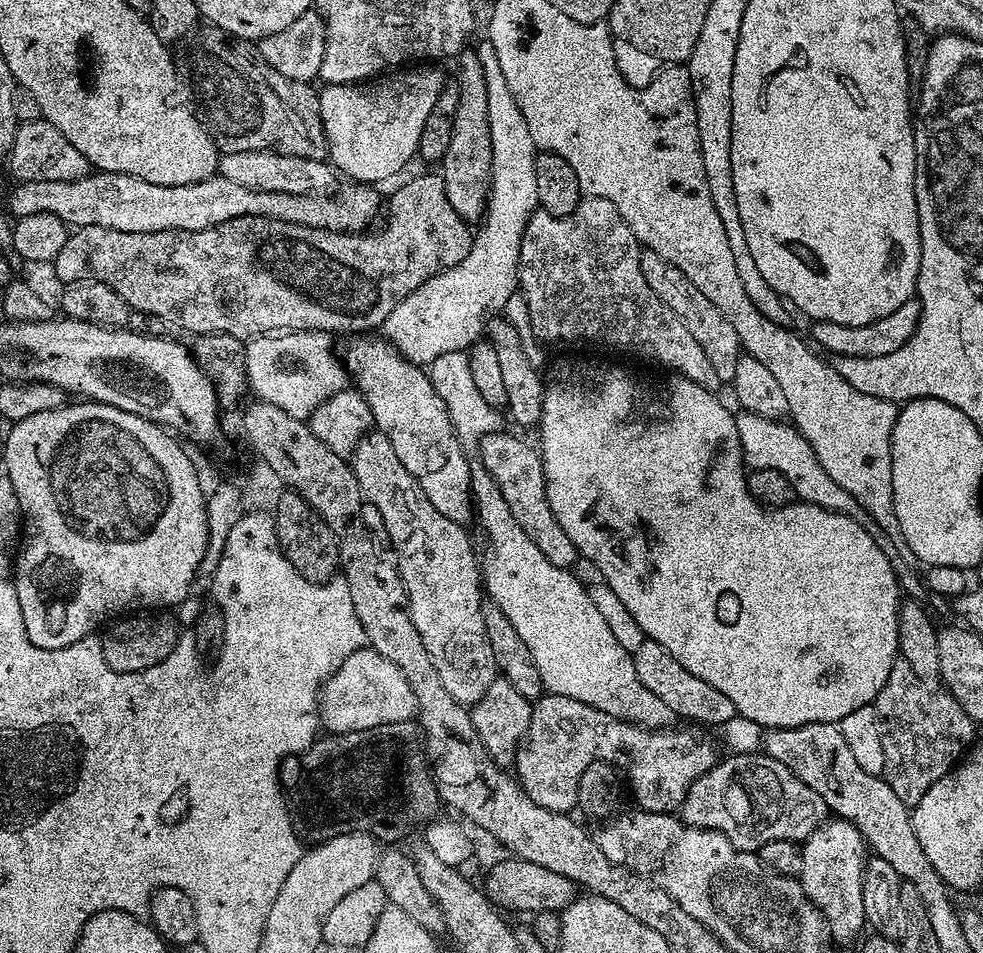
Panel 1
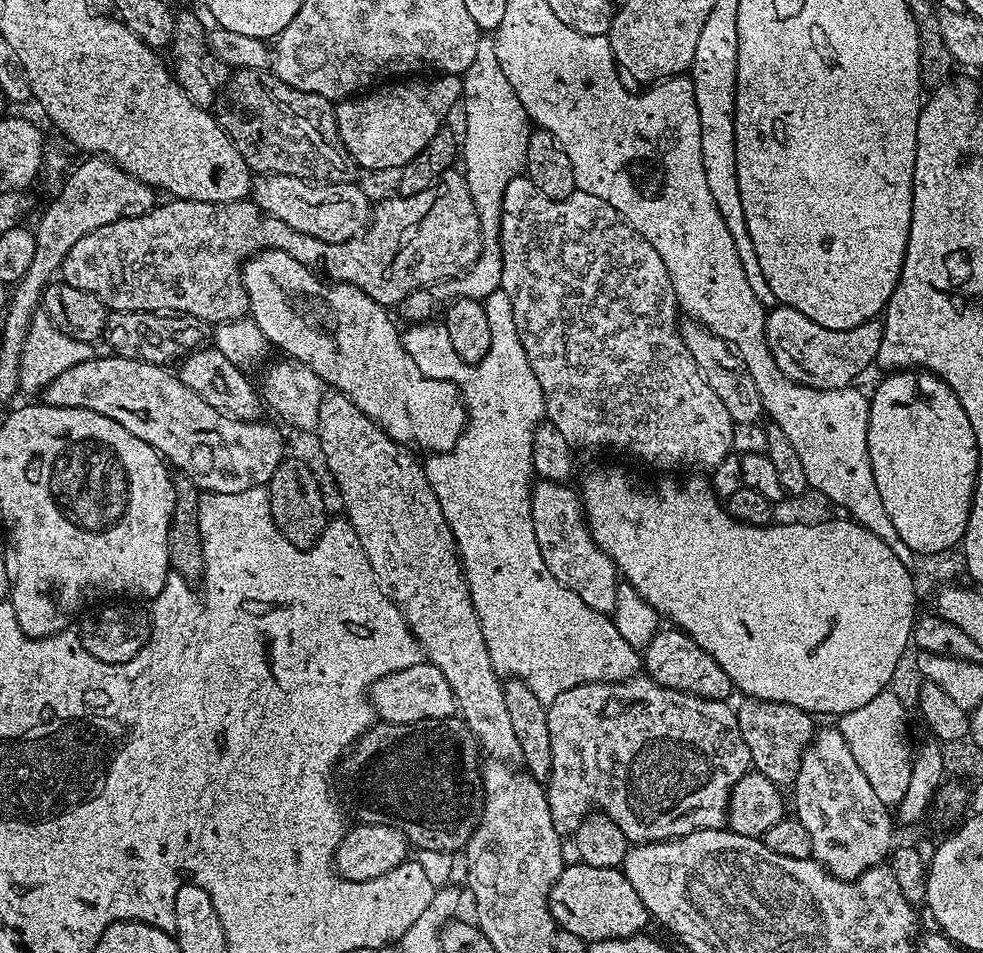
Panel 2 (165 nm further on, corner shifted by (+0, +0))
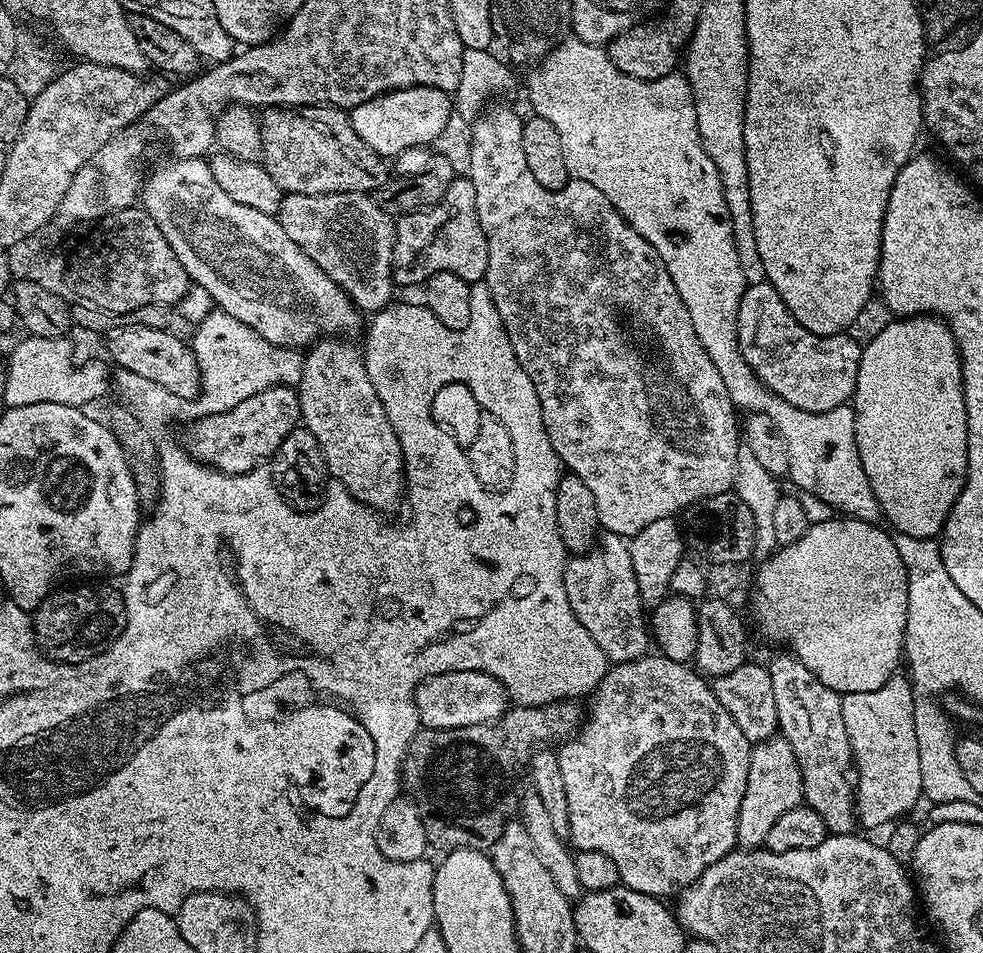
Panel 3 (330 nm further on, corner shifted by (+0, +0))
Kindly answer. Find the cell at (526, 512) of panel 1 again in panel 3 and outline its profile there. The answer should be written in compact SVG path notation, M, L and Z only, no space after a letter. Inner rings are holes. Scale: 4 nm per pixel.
M601 531L598 543L589 552L573 555L565 563L564 589L566 598L570 598L570 610L574 610L578 622L586 626L586 634L594 638L598 650L602 650L612 664L637 660L649 651L650 624L625 537Z

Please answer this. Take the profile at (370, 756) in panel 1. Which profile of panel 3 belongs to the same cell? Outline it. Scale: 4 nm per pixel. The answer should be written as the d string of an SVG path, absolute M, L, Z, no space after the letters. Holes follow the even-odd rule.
M575 699L559 700L544 704L541 708L521 708L512 706L505 711L499 720L493 720L491 724L479 724L478 726L458 726L457 728L425 728L421 727L419 732L414 734L414 738L408 743L408 749L404 755L404 766L402 769L402 788L410 797L413 804L416 805L418 814L422 818L422 826L426 830L429 849L437 848L440 854L447 854L454 850L463 848L478 848L481 850L490 850L502 838L502 830L517 815L520 806L521 793L516 792L516 779L522 776L525 771L529 758L532 753L537 751L541 746L556 746L561 742L574 736L579 731L582 723L582 708L580 708Z

